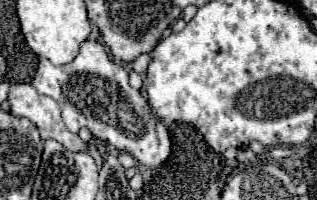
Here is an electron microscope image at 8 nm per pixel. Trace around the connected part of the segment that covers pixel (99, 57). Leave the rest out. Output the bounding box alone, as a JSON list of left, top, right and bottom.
[32,40,172,170]

